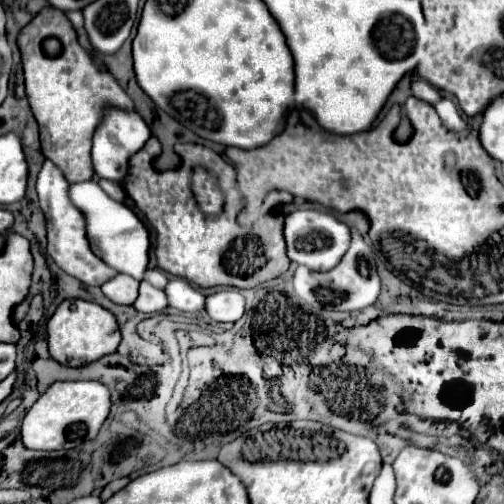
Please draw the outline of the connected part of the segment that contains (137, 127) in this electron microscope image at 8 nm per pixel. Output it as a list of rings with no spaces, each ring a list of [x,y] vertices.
[[[121,109],[105,111],[105,119],[103,119],[101,127],[95,131],[95,137],[93,137],[95,173],[101,179],[109,179],[109,181],[123,185],[127,171],[129,171],[131,155],[135,155],[145,145],[145,141],[149,137],[151,137],[151,129],[147,127],[147,123],[141,119],[139,113],[127,113],[127,111],[121,111]]]

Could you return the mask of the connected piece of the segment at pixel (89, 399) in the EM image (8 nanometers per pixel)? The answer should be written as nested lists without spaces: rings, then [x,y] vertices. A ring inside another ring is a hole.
[[[57,381],[27,411],[27,415],[23,419],[23,425],[21,425],[23,445],[27,449],[43,449],[43,451],[79,447],[83,441],[95,439],[99,435],[99,429],[105,423],[105,419],[109,415],[109,409],[111,409],[111,393],[103,383],[99,383],[99,381]]]

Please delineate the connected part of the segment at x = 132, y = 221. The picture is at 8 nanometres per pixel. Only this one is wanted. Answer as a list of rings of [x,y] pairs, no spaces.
[[[95,181],[89,183],[77,183],[71,185],[71,201],[73,205],[85,215],[87,221],[87,235],[93,243],[95,253],[113,269],[119,273],[127,273],[135,277],[137,281],[143,279],[143,273],[147,271],[149,263],[149,231],[139,221],[139,217],[125,207],[123,203],[113,201]]]

